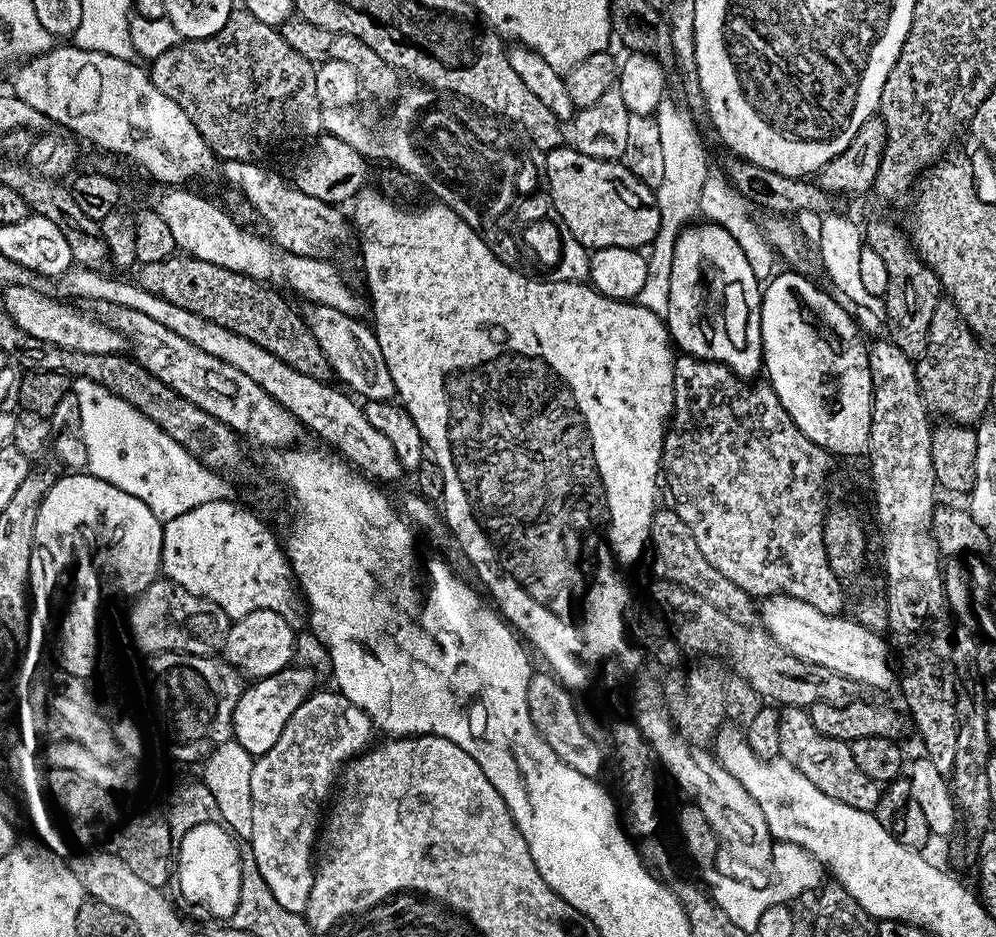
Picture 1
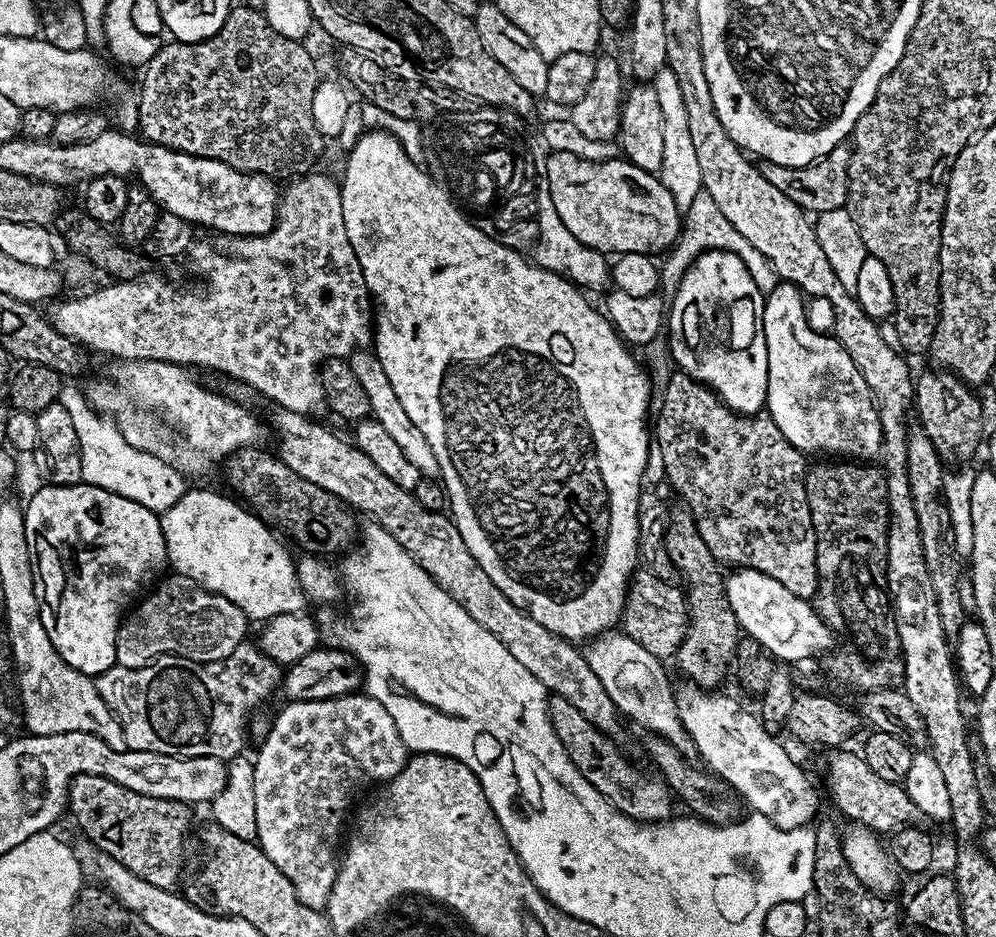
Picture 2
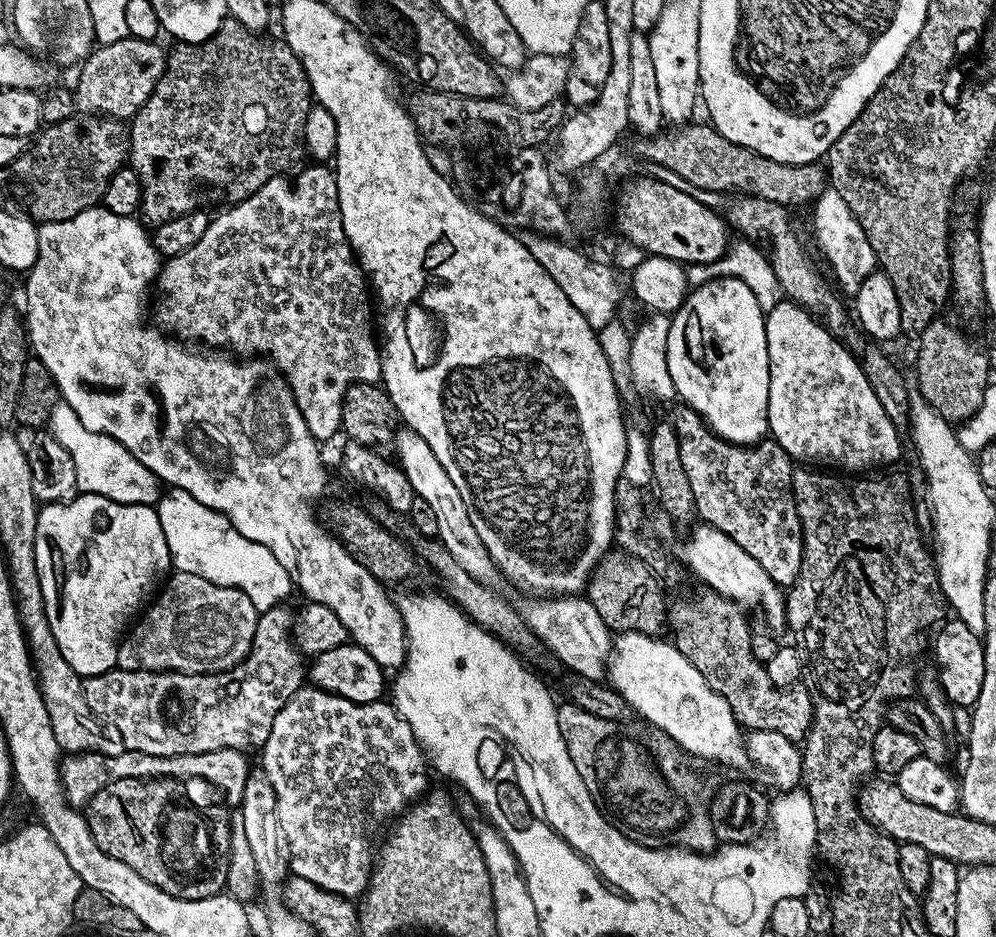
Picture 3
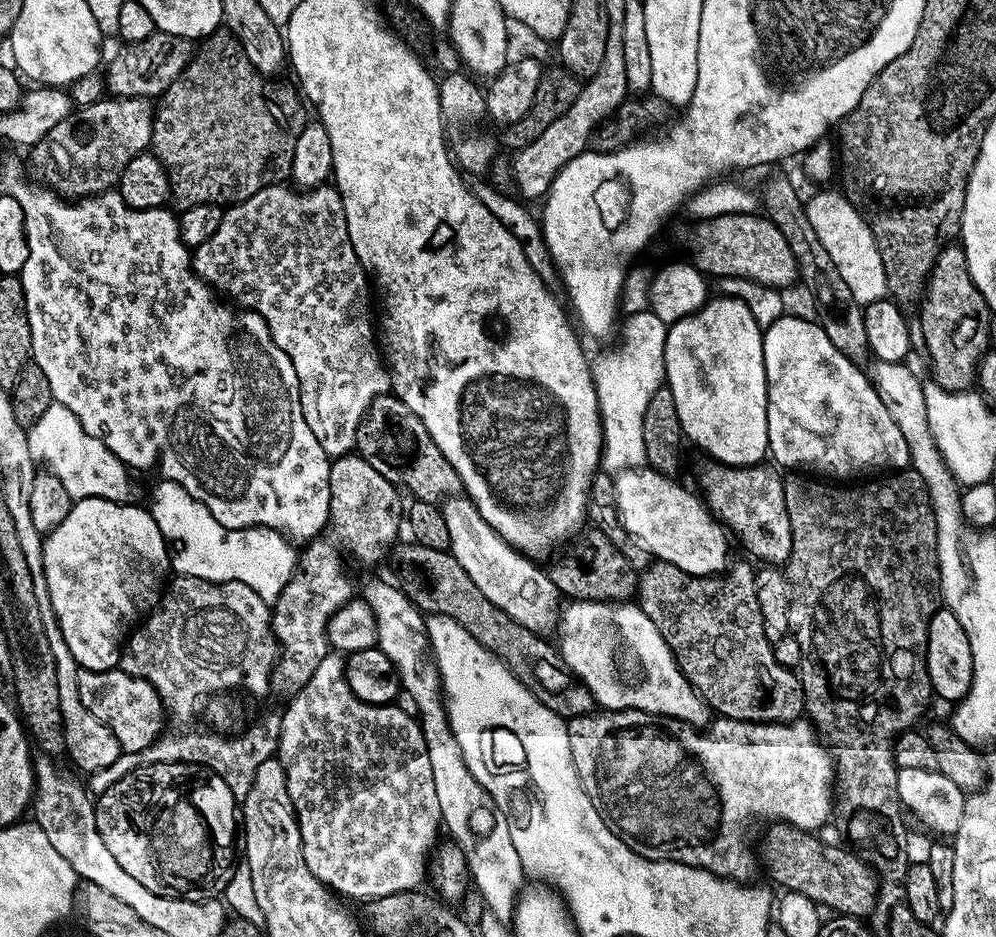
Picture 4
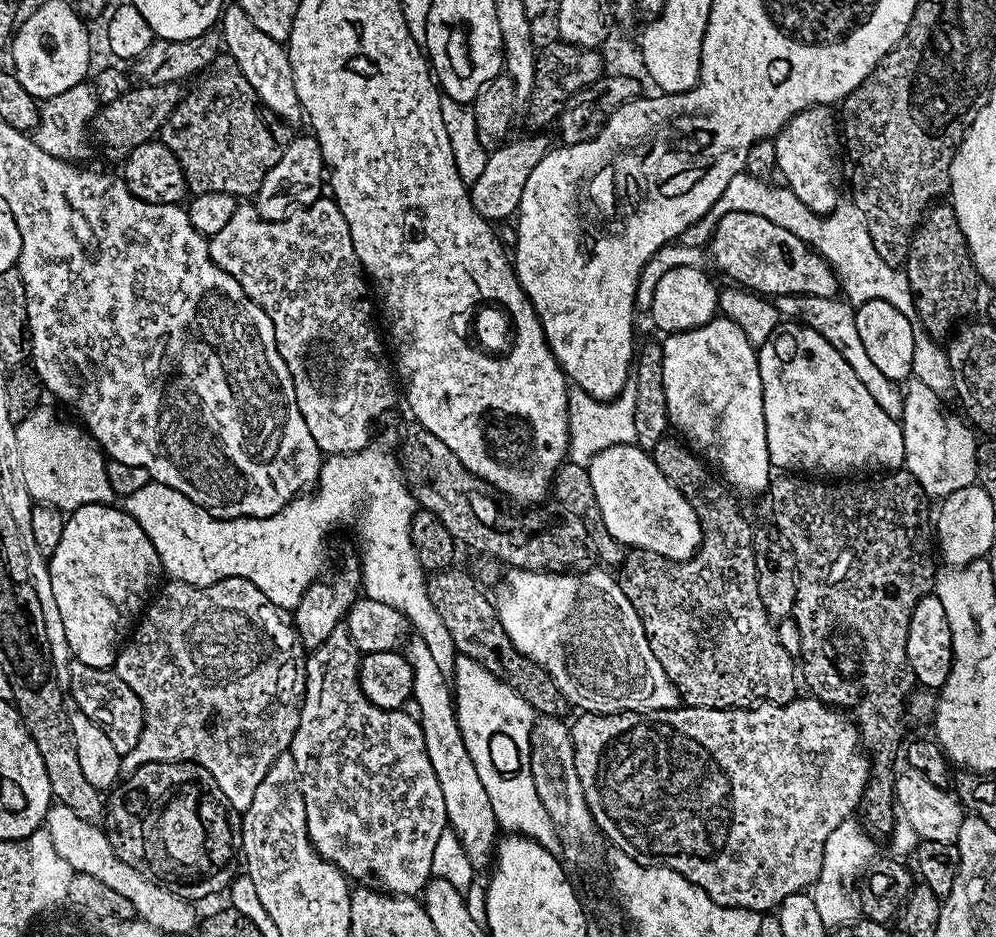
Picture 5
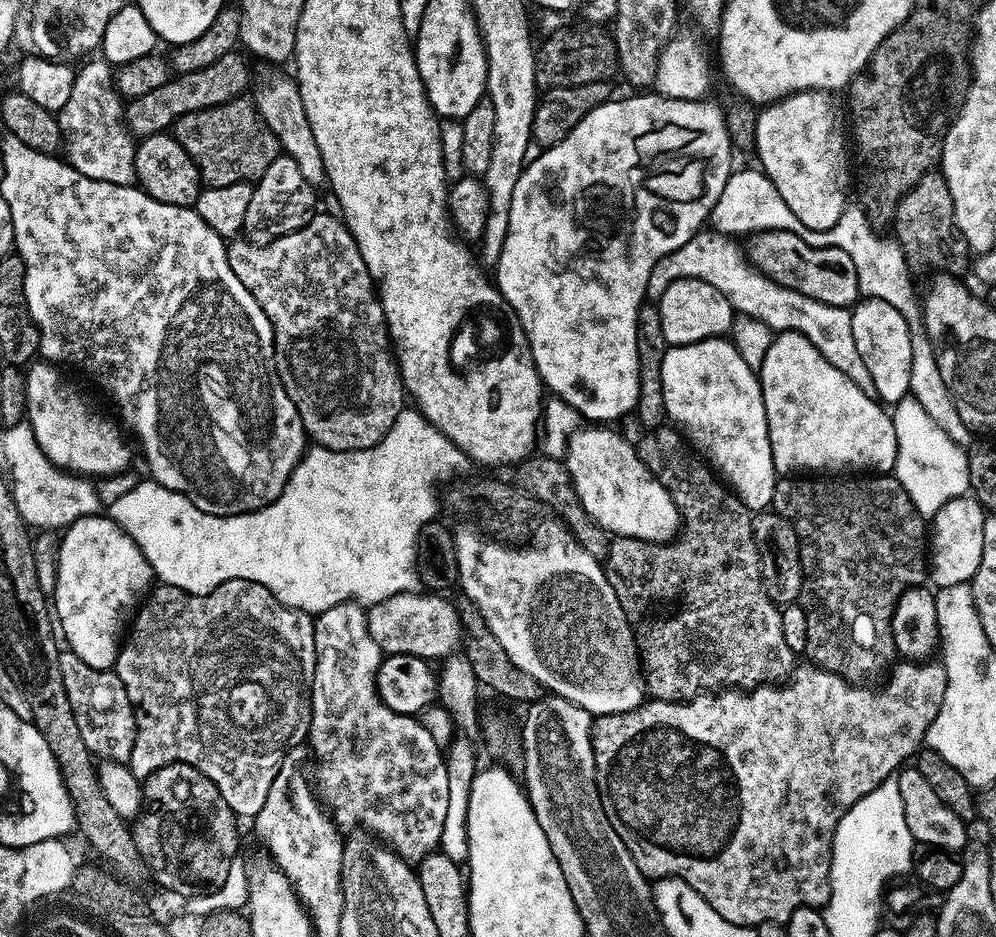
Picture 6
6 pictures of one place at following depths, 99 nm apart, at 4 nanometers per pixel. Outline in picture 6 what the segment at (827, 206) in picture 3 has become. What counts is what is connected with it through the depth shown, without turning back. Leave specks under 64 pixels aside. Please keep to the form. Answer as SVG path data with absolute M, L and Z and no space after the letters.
M859 206L844 209L842 218L830 230L825 232L803 233L804 241L819 248L841 248L854 258L854 270L858 270L858 286L861 297L890 302L902 318L906 318L906 326L910 330L912 343L912 361L910 362L910 386L908 391L915 400L922 402L922 410L934 418L954 443L968 446L973 443L974 432L962 422L962 414L958 414L958 406L954 406L954 398L950 390L946 390L946 382L942 382L942 374L938 371L938 362L934 358L934 350L930 346L930 338L924 333L922 308L918 303L918 292L912 289L912 280L908 277L910 265L900 244L896 239L879 236L871 220Z

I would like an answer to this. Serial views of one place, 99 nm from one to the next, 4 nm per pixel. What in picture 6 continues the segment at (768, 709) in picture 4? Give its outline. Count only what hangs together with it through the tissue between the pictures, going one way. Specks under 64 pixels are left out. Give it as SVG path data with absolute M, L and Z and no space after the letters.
M661 426L645 431L643 435L644 437L638 440L640 461L651 470L652 477L658 482L662 482L662 486L670 494L674 506L680 512L682 527L676 539L670 540L666 544L651 544L638 538L617 536L608 545L608 557L603 561L603 565L606 578L610 582L610 586L614 586L614 594L618 594L618 602L622 606L629 624L632 625L632 635L636 637L636 650L640 657L642 679L646 685L647 695L653 700L683 702L705 690L720 690L725 686L732 690L751 690L787 681L788 677L792 675L794 654L790 650L790 646L786 646L786 638L782 638L781 609L768 597L764 583L760 581L760 555L752 533L753 513L749 512L747 506L717 479L713 469L689 447L685 437L675 427Z

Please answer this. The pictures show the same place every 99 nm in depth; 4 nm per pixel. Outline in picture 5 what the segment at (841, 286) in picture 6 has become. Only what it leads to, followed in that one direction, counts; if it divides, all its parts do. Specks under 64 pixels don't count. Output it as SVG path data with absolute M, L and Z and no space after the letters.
M726 214L726 218L718 222L706 248L717 270L725 272L733 285L763 297L817 296L830 300L840 292L836 272L827 260L801 236L786 226L778 226L778 222L770 218L762 218L762 214Z

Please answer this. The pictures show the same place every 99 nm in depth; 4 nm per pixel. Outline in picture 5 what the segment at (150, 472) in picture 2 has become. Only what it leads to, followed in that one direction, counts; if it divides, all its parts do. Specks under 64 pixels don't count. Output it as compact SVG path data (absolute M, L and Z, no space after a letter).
M47 406L36 408L16 426L18 458L22 458L26 490L36 504L47 504L68 514L84 504L112 504L114 500L104 453L77 428L56 420Z

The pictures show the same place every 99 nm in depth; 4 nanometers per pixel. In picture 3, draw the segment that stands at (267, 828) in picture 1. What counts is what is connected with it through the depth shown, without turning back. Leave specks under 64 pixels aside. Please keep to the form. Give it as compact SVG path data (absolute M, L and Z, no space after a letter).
M305 686L296 691L294 698L290 698L290 702L286 702L286 706L282 706L282 710L278 710L278 718L274 718L274 726L270 730L270 738L266 738L262 755L264 755L264 761L262 761L264 773L270 786L274 788L276 821L280 824L280 835L290 853L291 875L306 878L310 882L314 882L314 886L345 898L359 897L367 889L368 877L372 874L374 863L372 839L376 835L379 837L385 831L386 826L391 825L397 817L407 812L430 788L430 783L428 784L430 768L426 763L424 749L414 738L414 730L410 730L410 726L399 716L391 703L355 704L346 698L334 695L333 692L324 692L315 686Z

